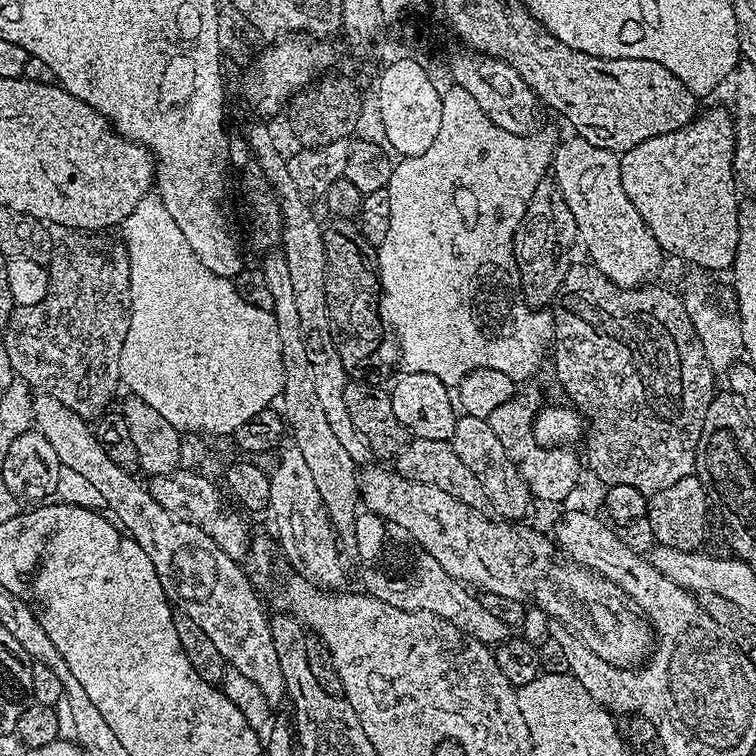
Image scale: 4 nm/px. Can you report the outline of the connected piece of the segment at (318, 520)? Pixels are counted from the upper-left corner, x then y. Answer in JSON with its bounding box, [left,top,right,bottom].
[269,446,345,590]

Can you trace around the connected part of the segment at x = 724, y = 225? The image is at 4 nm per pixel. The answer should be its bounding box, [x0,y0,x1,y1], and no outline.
[619,108,742,274]

